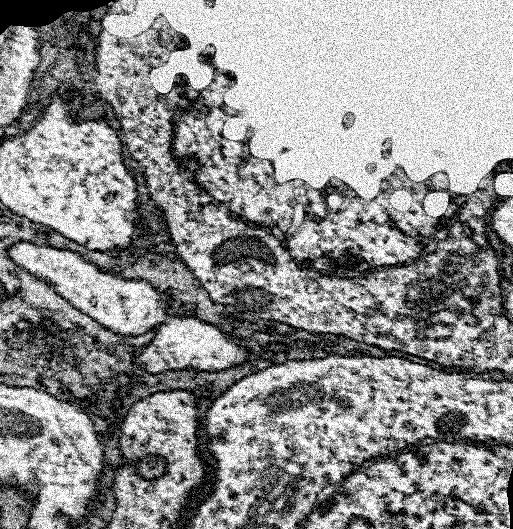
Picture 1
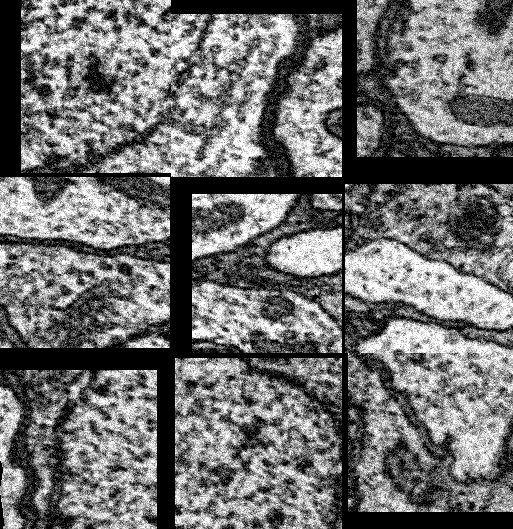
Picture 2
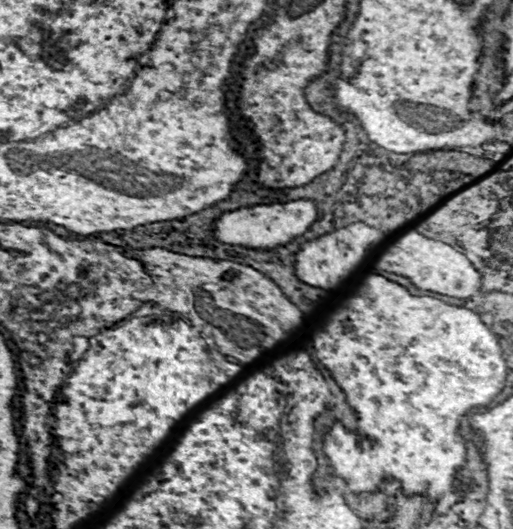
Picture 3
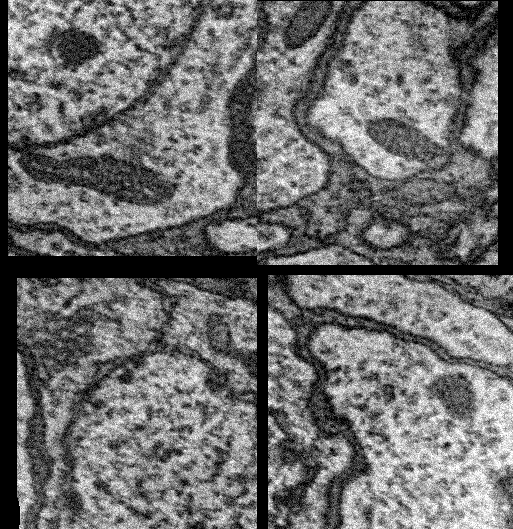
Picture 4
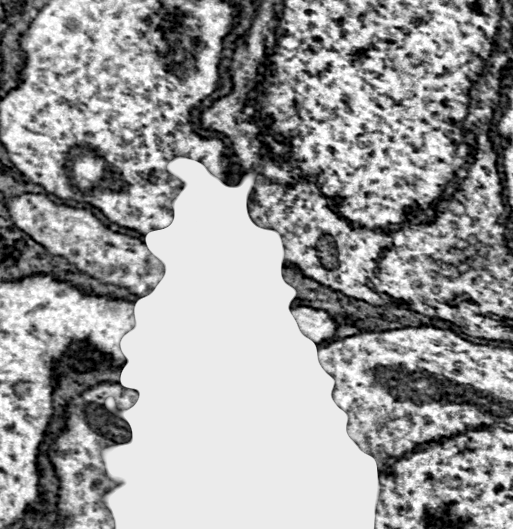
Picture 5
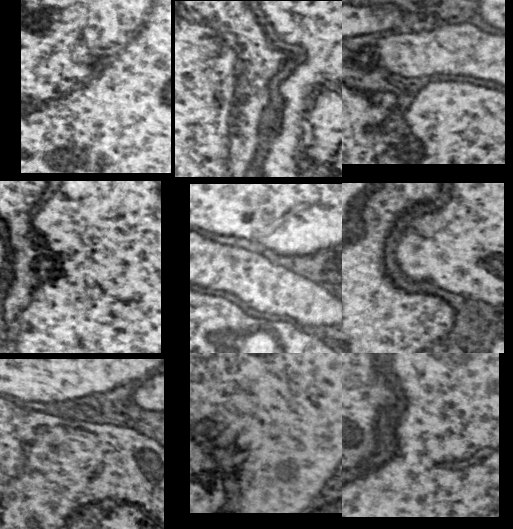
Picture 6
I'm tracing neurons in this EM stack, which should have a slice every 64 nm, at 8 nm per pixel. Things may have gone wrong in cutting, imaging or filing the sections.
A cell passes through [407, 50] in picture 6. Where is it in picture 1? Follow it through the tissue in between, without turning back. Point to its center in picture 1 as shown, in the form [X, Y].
[129, 306]

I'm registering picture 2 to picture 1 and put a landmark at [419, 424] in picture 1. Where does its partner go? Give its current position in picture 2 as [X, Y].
[75, 184]

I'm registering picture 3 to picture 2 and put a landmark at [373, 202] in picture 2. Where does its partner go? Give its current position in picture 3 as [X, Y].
[347, 187]

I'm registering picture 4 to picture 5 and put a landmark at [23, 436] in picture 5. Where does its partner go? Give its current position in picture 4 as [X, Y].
[477, 115]

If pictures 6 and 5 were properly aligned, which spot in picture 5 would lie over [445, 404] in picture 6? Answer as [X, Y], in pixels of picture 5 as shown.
[11, 445]

